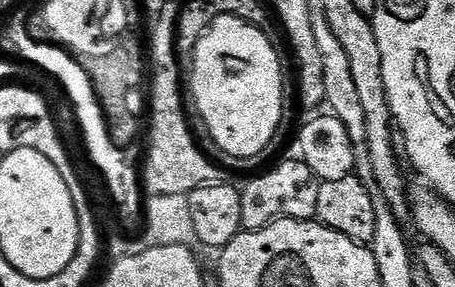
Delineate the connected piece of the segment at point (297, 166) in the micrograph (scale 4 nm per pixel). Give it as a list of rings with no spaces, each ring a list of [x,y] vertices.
[[[293,158],[276,164],[271,171],[256,176],[247,187],[241,188],[240,221],[243,231],[259,231],[277,219],[313,220],[317,216],[316,201],[320,198],[320,180],[301,158]]]

